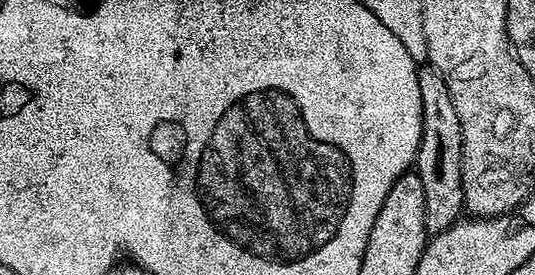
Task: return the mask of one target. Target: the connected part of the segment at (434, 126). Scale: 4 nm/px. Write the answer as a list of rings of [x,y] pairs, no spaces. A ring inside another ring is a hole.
[[[419,66],[417,84],[421,87],[421,144],[415,157],[414,169],[421,180],[421,188],[425,188],[425,228],[428,235],[434,236],[460,221],[465,210],[461,120],[457,120],[453,96],[449,96],[449,88],[445,88],[445,80],[434,66]]]

